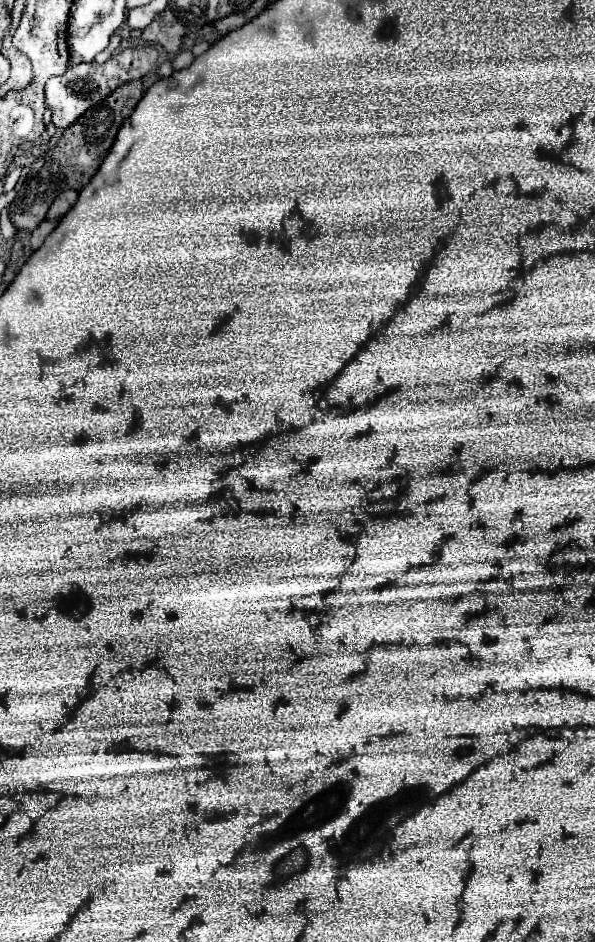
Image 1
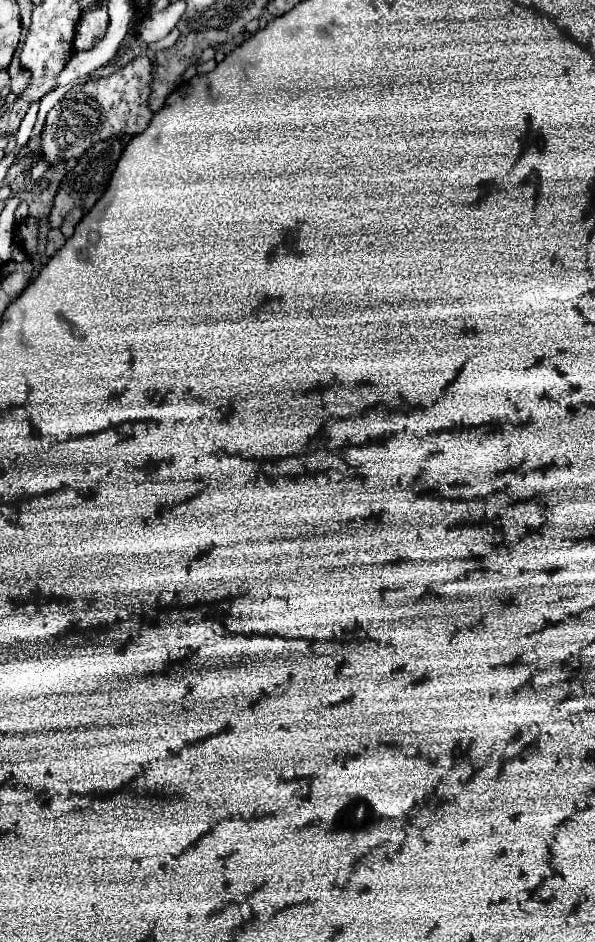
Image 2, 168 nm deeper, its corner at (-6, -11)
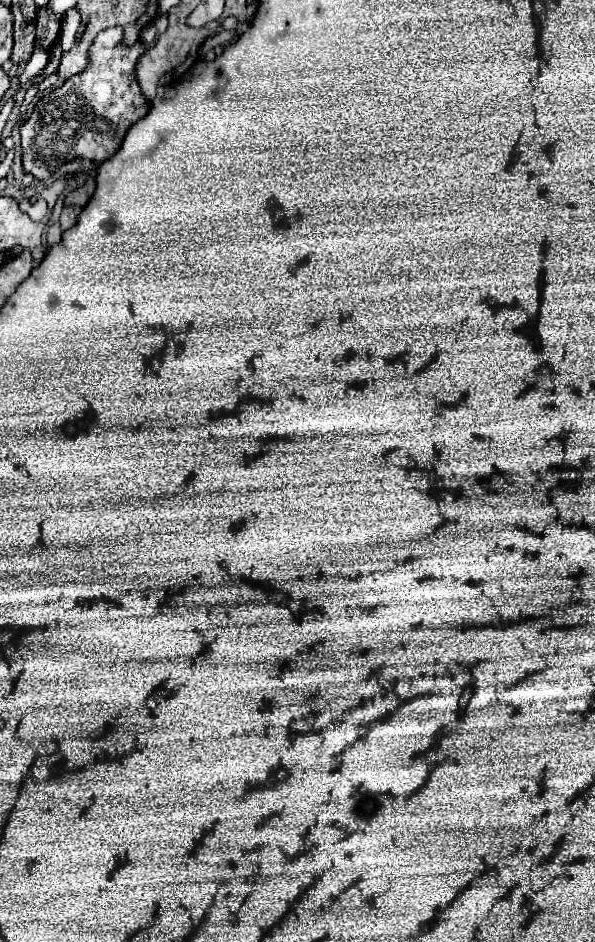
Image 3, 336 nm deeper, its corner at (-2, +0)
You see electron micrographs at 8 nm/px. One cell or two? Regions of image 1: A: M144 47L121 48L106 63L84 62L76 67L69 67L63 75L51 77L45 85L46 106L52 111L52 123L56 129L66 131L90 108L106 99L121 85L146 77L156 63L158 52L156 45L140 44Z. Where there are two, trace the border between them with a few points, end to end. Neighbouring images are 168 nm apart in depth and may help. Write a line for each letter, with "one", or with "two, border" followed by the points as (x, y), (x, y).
A: one

